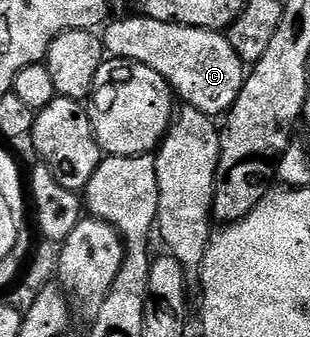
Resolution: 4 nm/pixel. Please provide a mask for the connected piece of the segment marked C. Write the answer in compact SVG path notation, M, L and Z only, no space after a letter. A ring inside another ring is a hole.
M137 16L129 17L115 17L101 31L102 44L109 57L148 64L152 72L160 72L160 76L164 76L171 90L185 105L200 112L222 116L233 108L236 96L240 96L242 84L246 81L247 71L225 33L188 28L180 24L160 24L160 20Z

